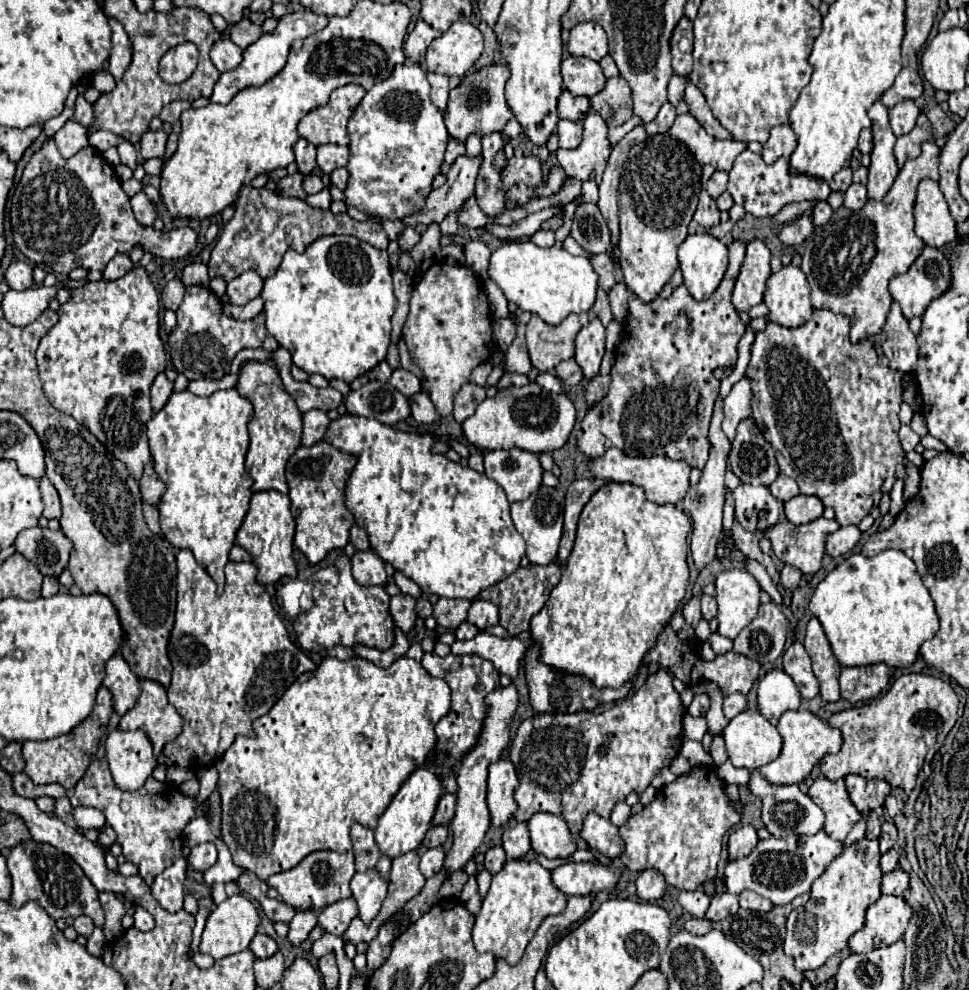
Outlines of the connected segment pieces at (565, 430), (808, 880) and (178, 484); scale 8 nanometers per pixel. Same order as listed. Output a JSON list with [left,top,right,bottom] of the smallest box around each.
[[462,382,576,454],[724,830,844,906],[148,388,254,590]]

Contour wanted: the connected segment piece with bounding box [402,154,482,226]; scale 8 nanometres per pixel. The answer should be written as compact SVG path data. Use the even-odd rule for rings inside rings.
M468 154L458 156L456 162L450 166L446 184L438 190L432 190L430 196L426 198L426 204L416 214L402 218L402 222L406 226L416 226L416 222L440 224L446 218L446 214L456 212L464 204L464 200L474 194L474 184L480 166L482 166L482 156L468 156Z

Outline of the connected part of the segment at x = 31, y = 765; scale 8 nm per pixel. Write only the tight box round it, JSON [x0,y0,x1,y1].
[22,686,112,790]

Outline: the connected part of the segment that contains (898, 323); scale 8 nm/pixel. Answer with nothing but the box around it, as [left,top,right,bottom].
[880,302,918,374]

